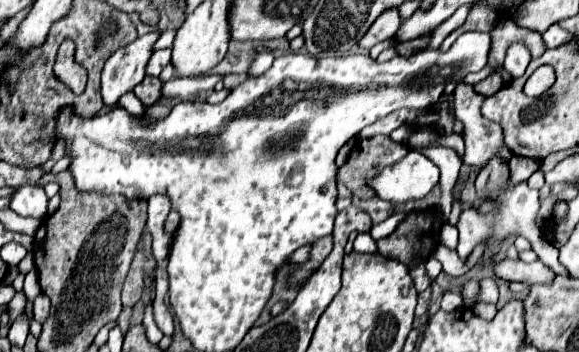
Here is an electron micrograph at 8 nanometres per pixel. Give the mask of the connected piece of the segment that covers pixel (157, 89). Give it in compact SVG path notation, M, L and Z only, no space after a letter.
M146 76L136 88L134 88L134 94L136 98L146 106L146 108L152 108L156 102L162 100L162 80L160 78L150 78Z

